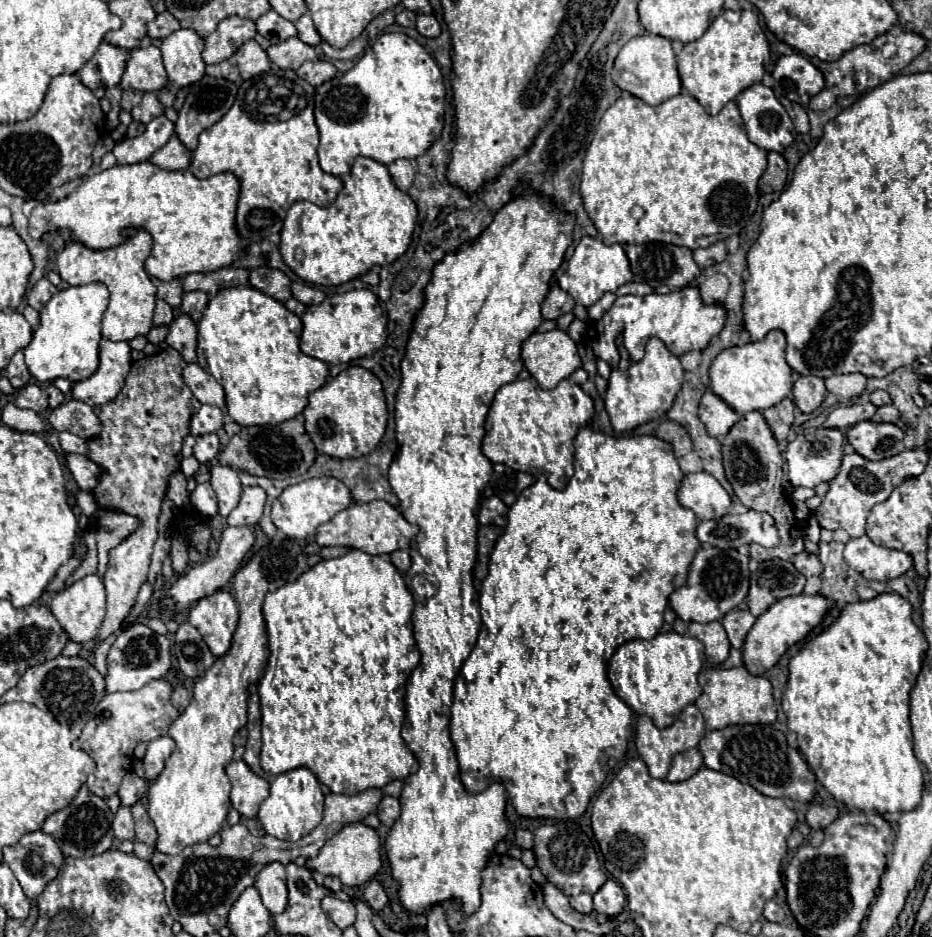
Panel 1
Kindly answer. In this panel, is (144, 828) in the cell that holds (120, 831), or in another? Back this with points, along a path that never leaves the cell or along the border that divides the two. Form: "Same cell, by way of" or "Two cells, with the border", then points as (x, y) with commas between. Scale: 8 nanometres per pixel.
Two cells, with the border (130, 807), (135, 825), (134, 841)

